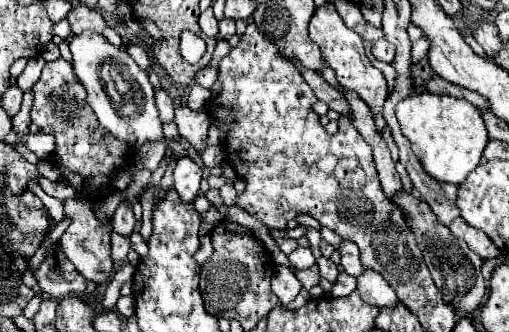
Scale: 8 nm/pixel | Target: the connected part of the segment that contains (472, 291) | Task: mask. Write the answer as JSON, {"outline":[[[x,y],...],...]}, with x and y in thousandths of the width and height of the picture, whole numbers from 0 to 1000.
{"outline":[[[782,584],[778,596],[778,614],[786,627],[794,627],[798,639],[806,639],[806,663],[802,663],[802,681],[809,687],[813,711],[817,711],[817,729],[821,729],[821,747],[829,753],[833,765],[833,789],[849,825],[849,843],[857,855],[857,867],[868,880],[868,898],[876,916],[884,916],[892,934],[900,940],[912,940],[912,946],[927,946],[935,940],[947,910],[951,910],[951,886],[955,886],[955,861],[951,861],[951,837],[947,837],[947,795],[951,783],[931,765],[916,729],[892,717],[884,705],[884,693],[861,669],[861,657],[849,645],[845,620],[833,614],[833,608],[821,608],[813,596],[802,596],[794,584]]]}

